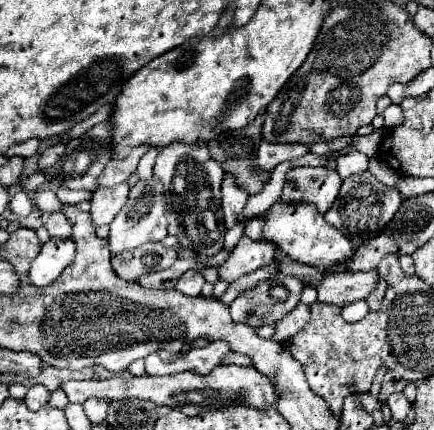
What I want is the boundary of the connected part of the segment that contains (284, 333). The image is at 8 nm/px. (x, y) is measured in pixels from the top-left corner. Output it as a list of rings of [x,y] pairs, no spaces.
[[[299,302],[283,320],[279,320],[275,324],[275,334],[273,334],[271,340],[281,342],[281,344],[287,342],[289,338],[293,338],[297,332],[303,330],[303,326],[309,322],[309,318],[311,318],[309,306],[303,304],[303,302]]]

